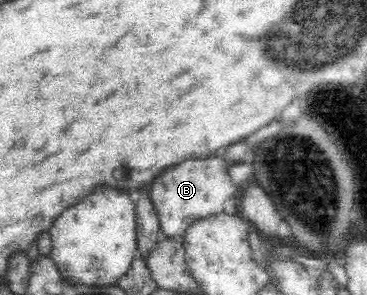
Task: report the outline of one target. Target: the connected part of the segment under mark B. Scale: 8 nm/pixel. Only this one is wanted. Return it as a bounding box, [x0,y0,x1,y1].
[150,158,237,242]

